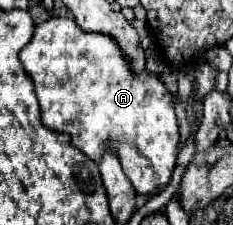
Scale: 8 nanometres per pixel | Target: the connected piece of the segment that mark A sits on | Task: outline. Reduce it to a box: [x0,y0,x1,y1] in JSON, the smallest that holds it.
[20,18,180,194]

